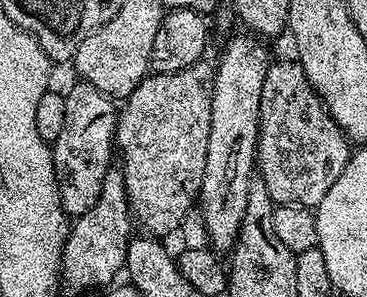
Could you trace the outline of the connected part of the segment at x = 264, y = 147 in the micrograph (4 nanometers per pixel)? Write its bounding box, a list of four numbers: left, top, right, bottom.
[255,60,351,207]

